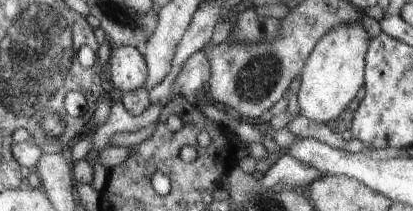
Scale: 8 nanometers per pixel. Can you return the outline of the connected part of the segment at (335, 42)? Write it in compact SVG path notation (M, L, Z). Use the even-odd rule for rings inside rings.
M341 24L333 28L317 43L305 69L302 70L301 86L297 93L299 115L316 123L332 122L347 108L356 97L358 89L365 85L365 57L369 51L367 32L362 24Z

